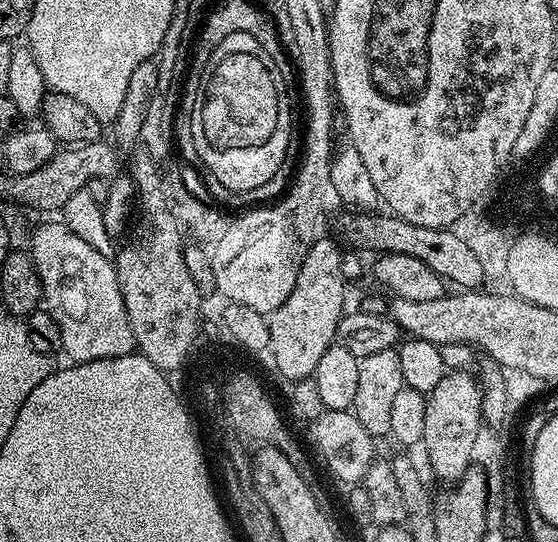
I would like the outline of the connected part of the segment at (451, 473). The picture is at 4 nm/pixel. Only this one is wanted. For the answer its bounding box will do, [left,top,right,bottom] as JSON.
[422,372,485,481]

